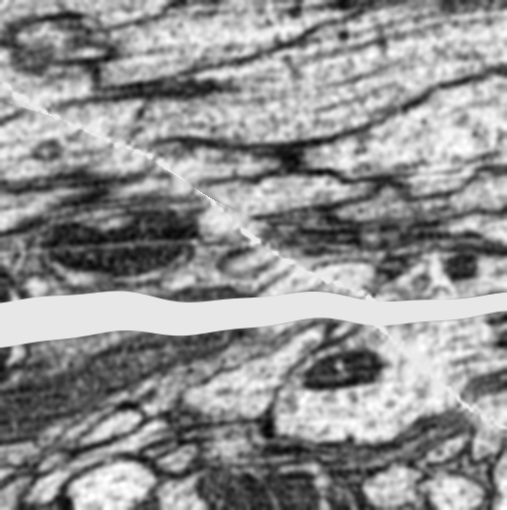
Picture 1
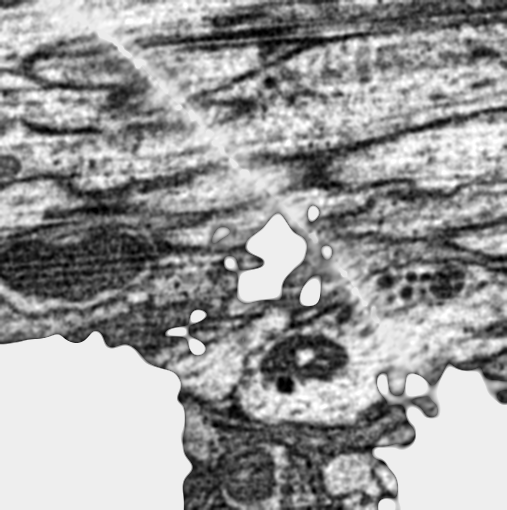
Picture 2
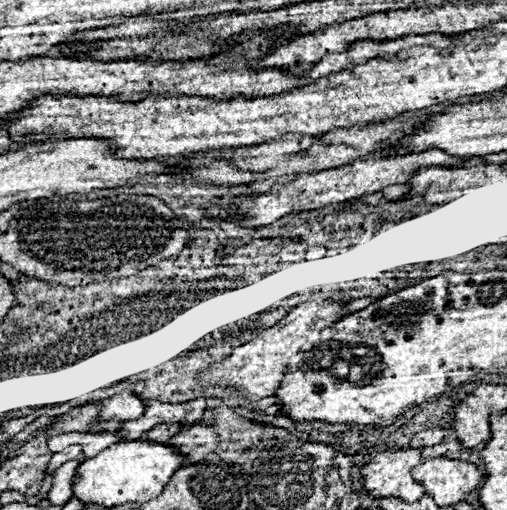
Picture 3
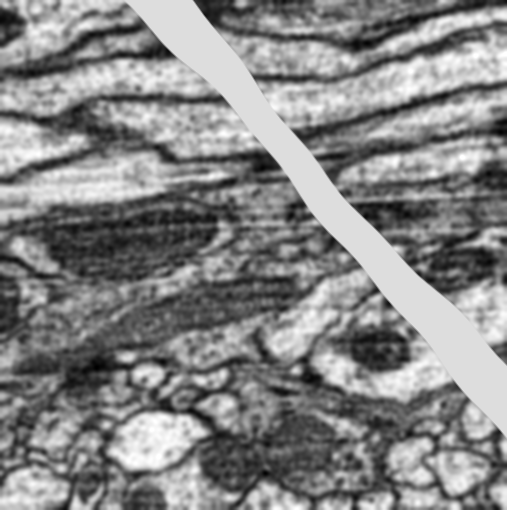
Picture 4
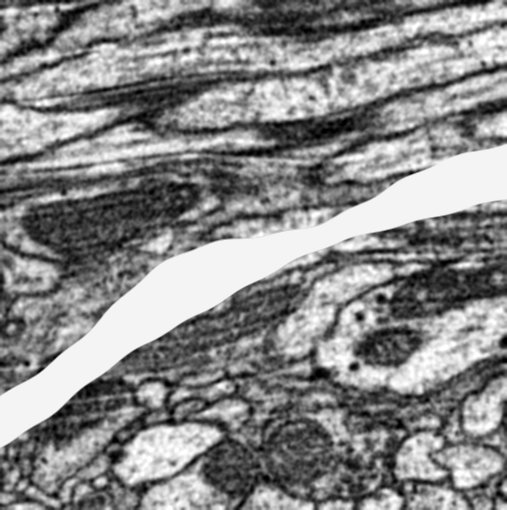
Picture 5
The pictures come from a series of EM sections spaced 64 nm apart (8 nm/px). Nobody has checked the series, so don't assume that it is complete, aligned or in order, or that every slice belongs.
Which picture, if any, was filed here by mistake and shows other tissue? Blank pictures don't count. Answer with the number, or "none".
none

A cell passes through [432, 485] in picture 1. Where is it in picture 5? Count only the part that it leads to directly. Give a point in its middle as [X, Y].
[469, 466]

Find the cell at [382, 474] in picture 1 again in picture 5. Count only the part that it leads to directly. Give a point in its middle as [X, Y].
[411, 462]

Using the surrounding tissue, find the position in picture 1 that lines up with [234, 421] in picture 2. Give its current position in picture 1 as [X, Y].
[282, 433]

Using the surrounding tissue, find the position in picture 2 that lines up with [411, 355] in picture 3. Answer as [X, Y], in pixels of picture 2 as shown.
[381, 353]

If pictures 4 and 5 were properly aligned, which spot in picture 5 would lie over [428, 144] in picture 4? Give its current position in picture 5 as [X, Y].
[376, 145]

